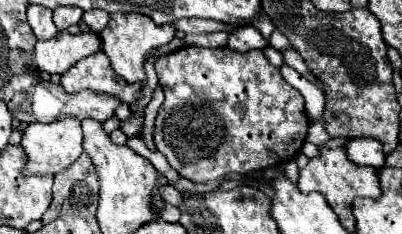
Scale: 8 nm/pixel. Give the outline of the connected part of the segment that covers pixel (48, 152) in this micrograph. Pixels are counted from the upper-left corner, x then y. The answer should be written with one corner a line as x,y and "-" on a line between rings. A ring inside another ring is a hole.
65,117
53,123
31,123
23,133
21,147
25,149
29,163
25,173
59,173
67,169
83,153
83,131
77,117

